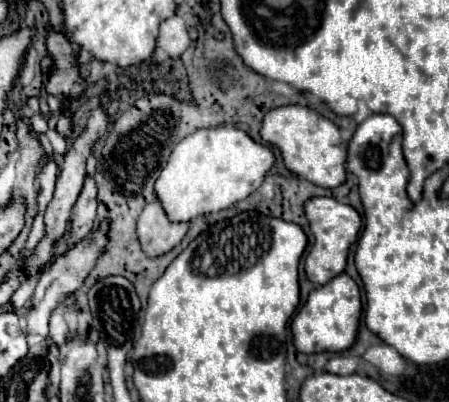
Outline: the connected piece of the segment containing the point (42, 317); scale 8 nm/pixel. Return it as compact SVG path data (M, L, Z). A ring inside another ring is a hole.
M102 224L96 232L92 232L86 240L82 240L80 244L76 244L72 250L68 250L64 256L60 256L38 280L38 286L36 286L36 292L32 296L32 302L30 302L30 308L26 312L26 328L24 332L26 334L36 334L36 336L48 336L48 322L50 322L50 316L52 312L64 304L66 296L72 294L76 288L82 286L84 278L88 276L88 272L96 266L96 260L98 256L102 254L106 242L108 242L108 236L106 236L106 224Z

